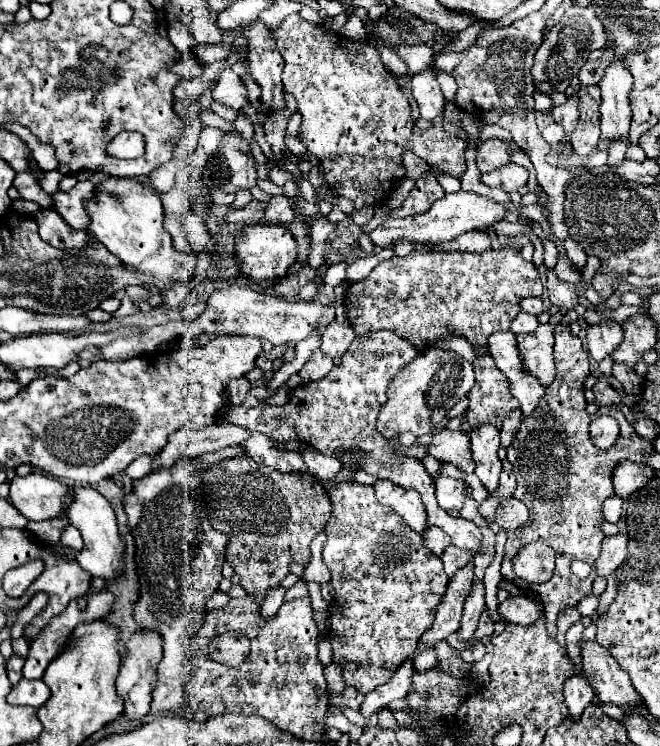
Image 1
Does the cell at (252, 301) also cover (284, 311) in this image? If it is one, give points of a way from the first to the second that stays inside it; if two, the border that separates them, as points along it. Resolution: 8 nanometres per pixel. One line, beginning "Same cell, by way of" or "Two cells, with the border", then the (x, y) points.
Same cell, by way of (265, 308)

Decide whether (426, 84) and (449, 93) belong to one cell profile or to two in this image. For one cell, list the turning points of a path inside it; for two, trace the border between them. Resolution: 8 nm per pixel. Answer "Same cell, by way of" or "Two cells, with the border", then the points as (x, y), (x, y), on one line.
Two cells, with the border (431, 67), (431, 70), (433, 70), (435, 78), (438, 84), (440, 85), (442, 94), (444, 95), (444, 98), (446, 98), (447, 101)

